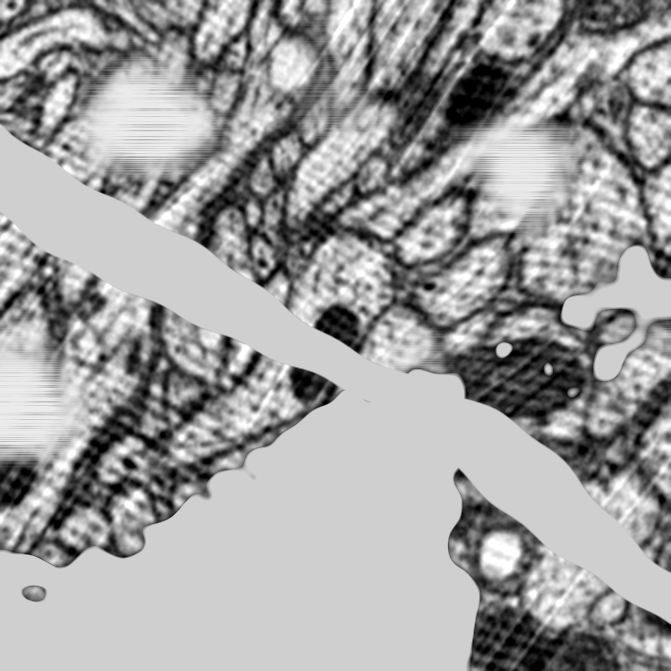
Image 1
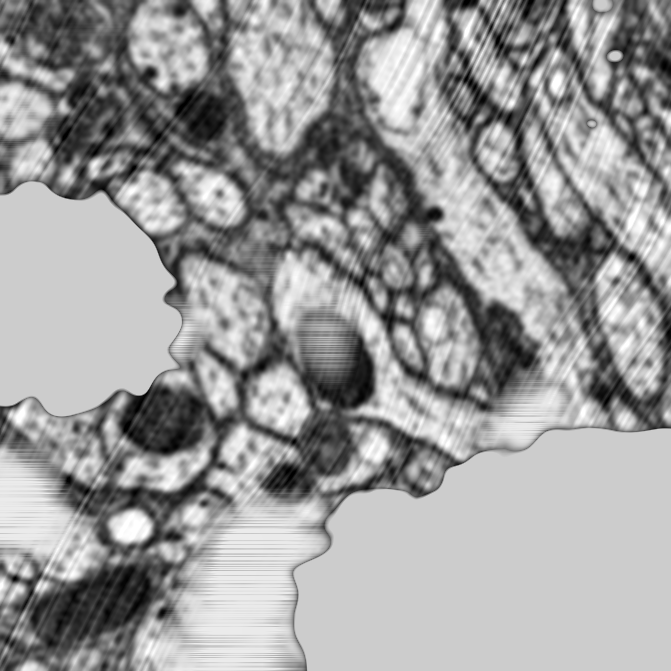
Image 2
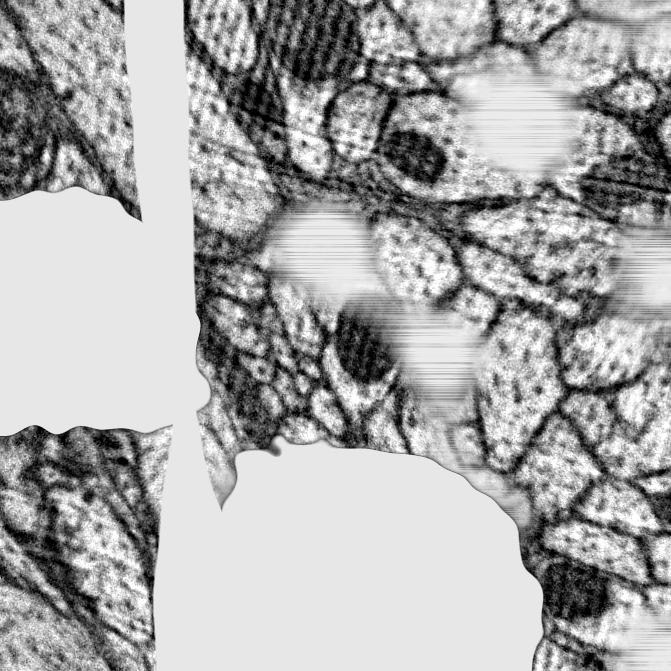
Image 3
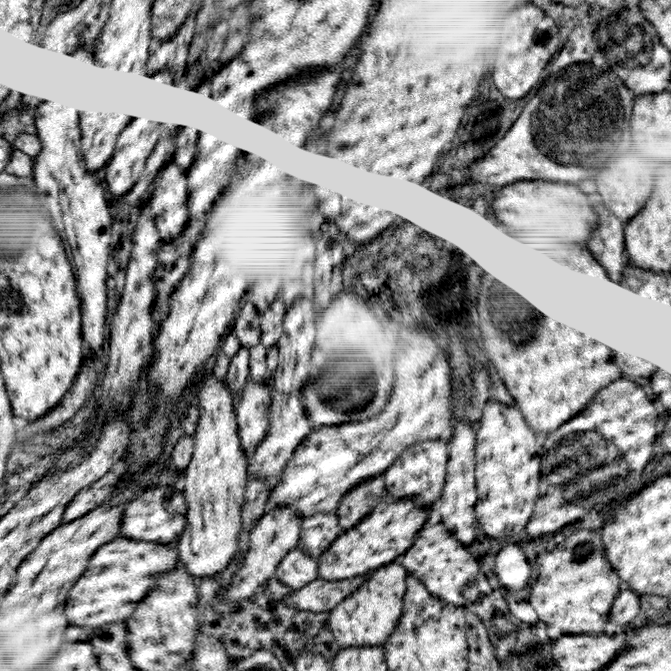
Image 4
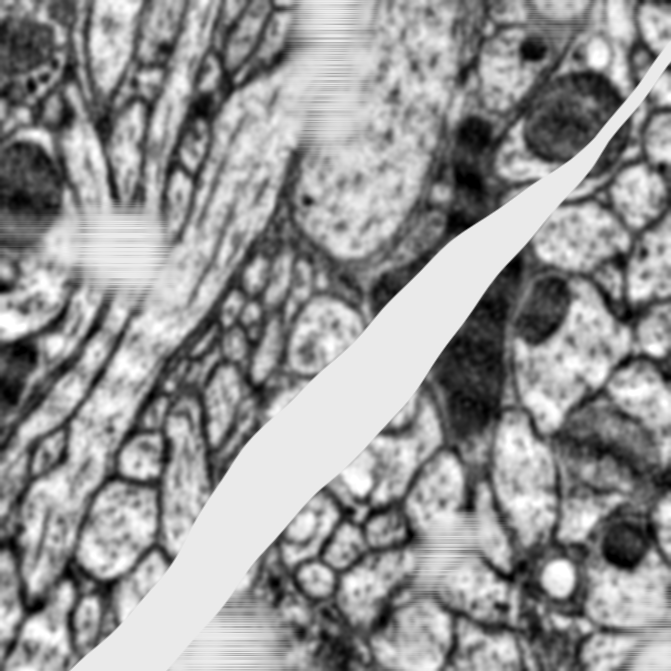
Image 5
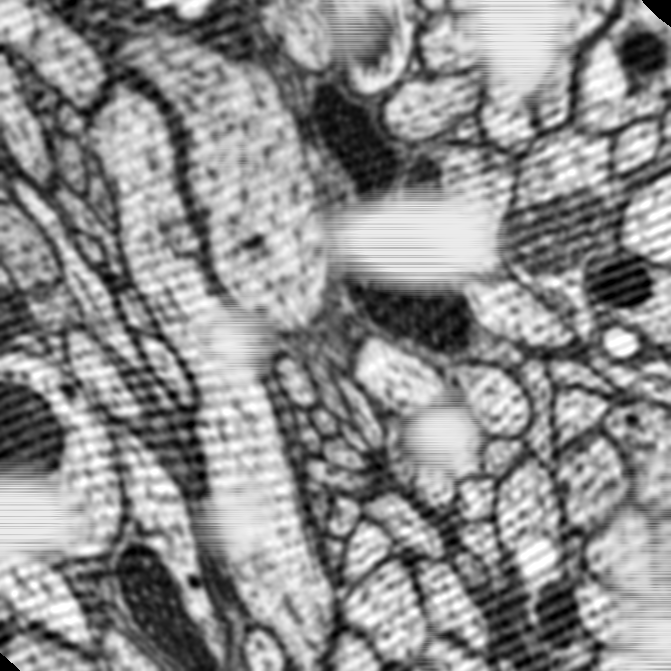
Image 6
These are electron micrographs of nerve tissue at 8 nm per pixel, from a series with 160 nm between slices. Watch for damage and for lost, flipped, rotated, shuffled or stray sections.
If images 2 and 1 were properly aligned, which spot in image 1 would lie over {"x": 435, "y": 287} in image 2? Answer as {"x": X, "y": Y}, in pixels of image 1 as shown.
{"x": 241, "y": 253}

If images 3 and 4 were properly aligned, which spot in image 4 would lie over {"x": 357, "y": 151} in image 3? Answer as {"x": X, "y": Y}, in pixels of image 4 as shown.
{"x": 497, "y": 213}

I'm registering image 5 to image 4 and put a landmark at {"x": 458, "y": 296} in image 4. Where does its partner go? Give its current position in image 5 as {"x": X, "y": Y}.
{"x": 495, "y": 308}

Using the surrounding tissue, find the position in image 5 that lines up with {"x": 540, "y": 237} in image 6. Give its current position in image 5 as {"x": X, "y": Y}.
{"x": 600, "y": 450}

